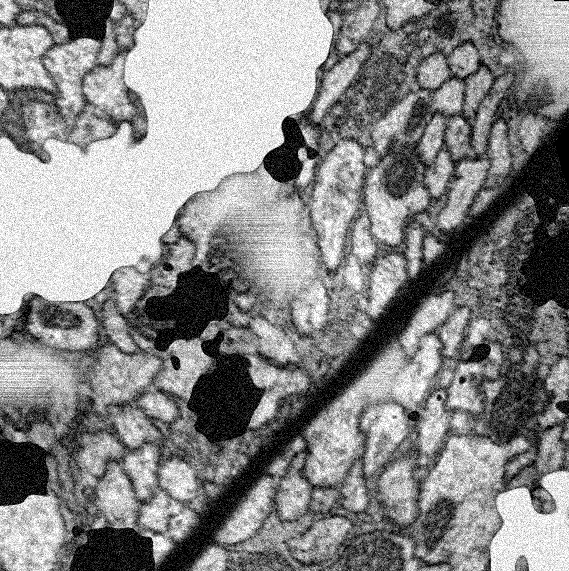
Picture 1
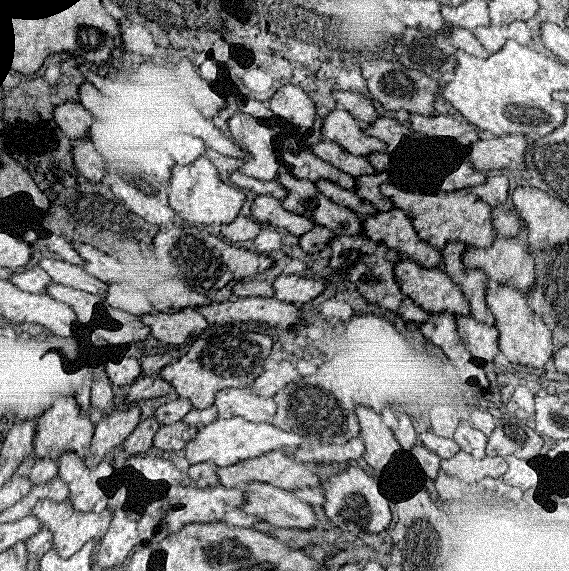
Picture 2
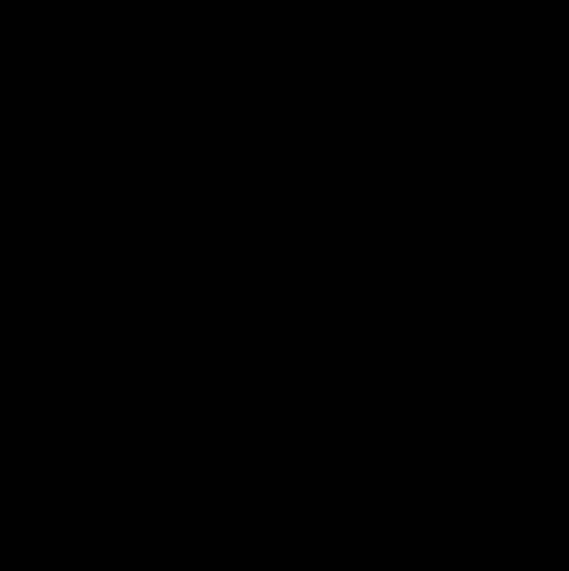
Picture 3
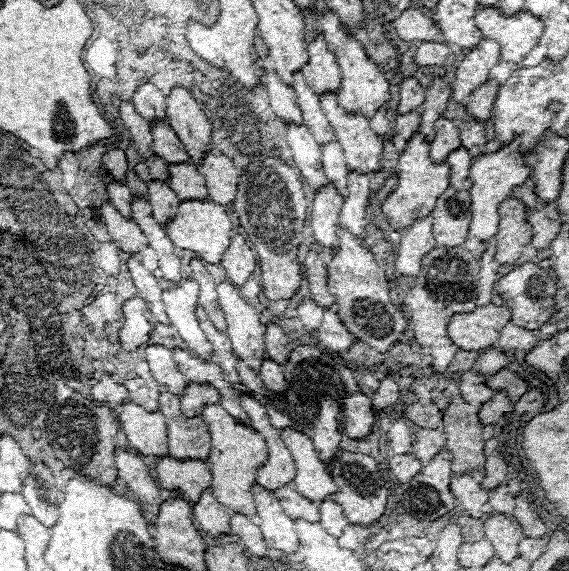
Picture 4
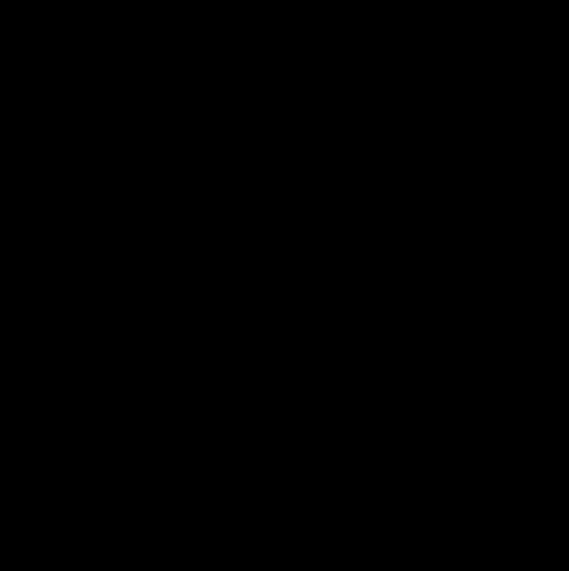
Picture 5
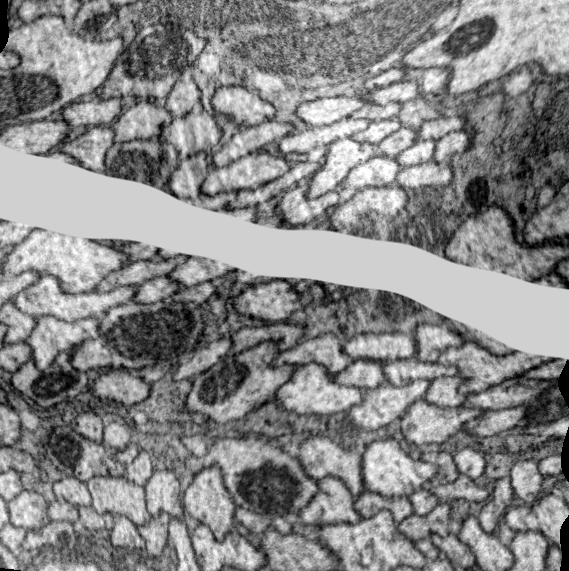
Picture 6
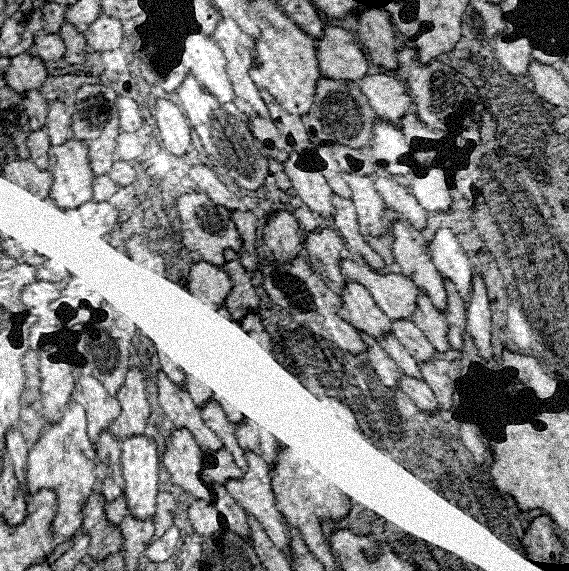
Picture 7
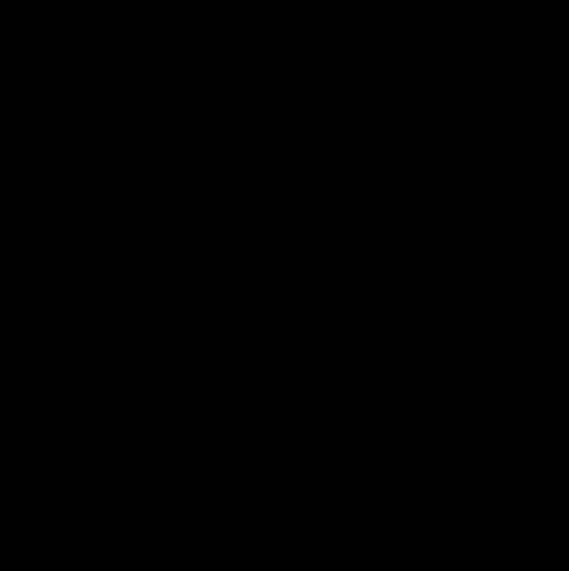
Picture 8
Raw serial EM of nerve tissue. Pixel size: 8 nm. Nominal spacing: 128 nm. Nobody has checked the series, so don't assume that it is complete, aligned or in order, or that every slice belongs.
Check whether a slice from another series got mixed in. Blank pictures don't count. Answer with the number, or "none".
none

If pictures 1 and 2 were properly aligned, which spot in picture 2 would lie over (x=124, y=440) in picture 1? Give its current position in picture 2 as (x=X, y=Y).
(x=438, y=452)

